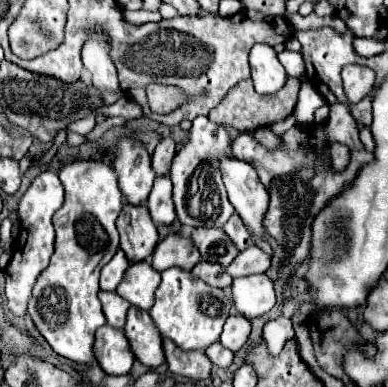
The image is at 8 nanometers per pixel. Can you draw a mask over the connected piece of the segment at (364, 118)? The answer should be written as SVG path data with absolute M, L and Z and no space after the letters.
M370 95L370 97L364 97L360 103L352 105L352 115L354 115L354 119L356 119L360 125L366 125L366 127L372 123L372 105L370 105L370 101L372 101L372 95Z

